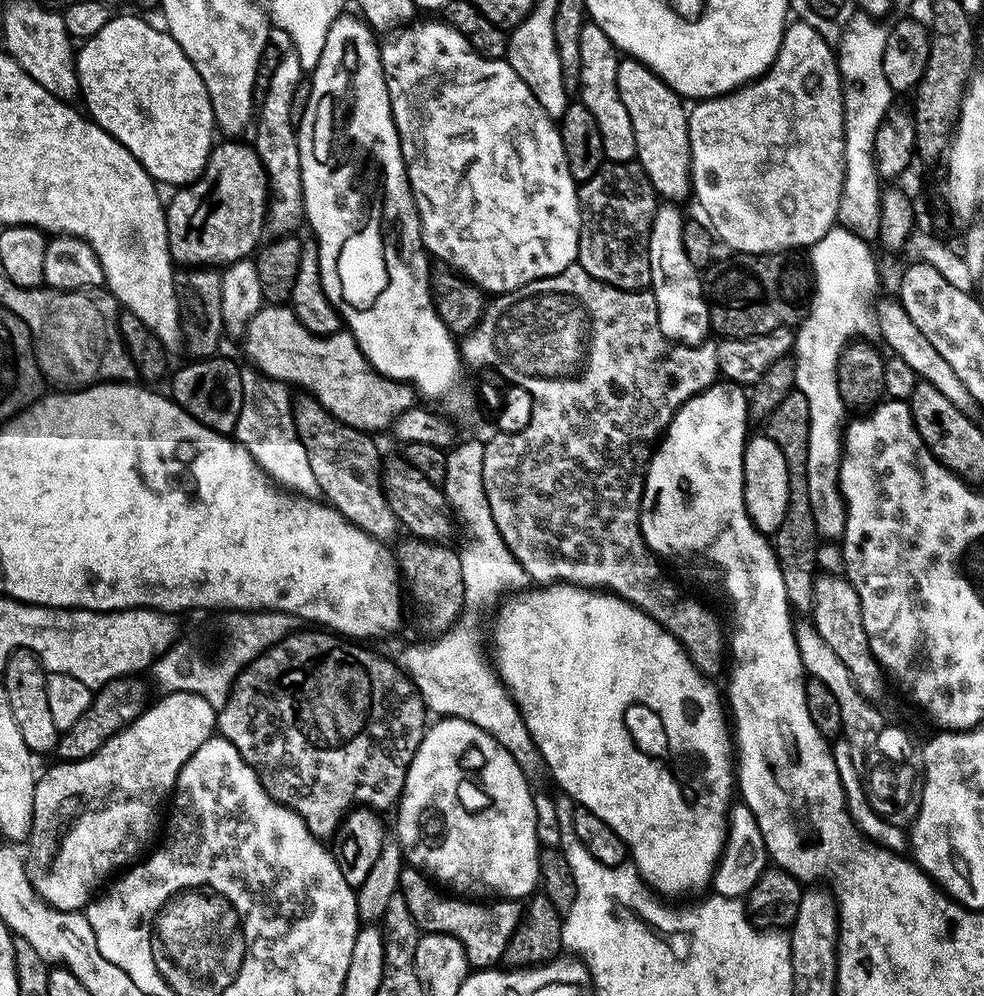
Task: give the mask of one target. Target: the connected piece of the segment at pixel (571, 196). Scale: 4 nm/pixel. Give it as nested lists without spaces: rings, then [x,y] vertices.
[[[436,18],[428,19],[432,20],[426,21],[425,24],[413,23],[389,35],[385,39],[388,41],[383,41],[380,49],[386,90],[390,94],[392,117],[400,139],[404,168],[408,172],[408,185],[420,215],[424,247],[435,259],[436,256],[440,259],[441,265],[459,272],[488,294],[513,292],[532,280],[550,278],[575,265],[580,245],[580,194],[576,179],[570,174],[570,166],[566,166],[566,154],[557,121],[548,116],[546,110],[542,110],[542,106],[538,106],[538,98],[534,98],[534,94],[530,94],[530,86],[526,86],[526,82],[522,82],[518,74],[514,74],[507,59],[491,60],[480,55],[451,24],[439,19],[436,21]]]

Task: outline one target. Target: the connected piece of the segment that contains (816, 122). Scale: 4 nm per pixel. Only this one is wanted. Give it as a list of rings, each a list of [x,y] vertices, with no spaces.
[[[792,22],[784,29],[784,41],[780,43],[780,49],[776,55],[776,60],[763,76],[731,91],[726,92],[722,96],[713,96],[711,98],[704,98],[699,101],[700,104],[696,109],[691,109],[688,112],[688,145],[690,146],[690,154],[692,155],[692,190],[691,195],[696,196],[696,200],[700,203],[700,208],[705,212],[707,223],[710,225],[715,239],[720,240],[728,248],[733,248],[733,253],[736,254],[784,254],[789,250],[796,250],[792,248],[804,248],[804,250],[811,249],[813,244],[818,242],[818,238],[822,238],[822,234],[826,234],[826,230],[830,230],[837,223],[836,215],[838,214],[838,202],[842,194],[842,186],[844,185],[844,89],[840,78],[840,70],[838,67],[838,56],[834,48],[827,45],[822,38],[822,34],[812,29],[810,25],[801,22]]]

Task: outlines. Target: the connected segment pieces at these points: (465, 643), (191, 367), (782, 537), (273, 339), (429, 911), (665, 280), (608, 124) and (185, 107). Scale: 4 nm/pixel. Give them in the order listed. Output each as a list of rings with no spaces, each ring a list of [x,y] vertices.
[[[466,620],[457,623],[451,632],[445,632],[433,642],[408,644],[405,648],[394,649],[390,652],[391,659],[396,661],[412,685],[420,691],[424,707],[429,713],[437,712],[435,715],[440,718],[453,716],[474,722],[474,726],[486,730],[486,734],[510,750],[520,768],[539,769],[542,764],[540,752],[536,749],[530,730],[486,655],[486,644],[480,641],[479,626],[472,620]]]
[[[224,354],[196,358],[188,363],[192,364],[184,364],[176,373],[171,373],[172,401],[182,410],[186,410],[186,414],[190,414],[190,418],[194,418],[202,426],[215,432],[235,433],[236,423],[242,414],[242,378],[245,373],[234,361],[227,360]]]
[[[793,390],[786,394],[786,399],[774,409],[766,421],[766,434],[782,450],[782,458],[786,458],[788,471],[788,505],[786,518],[782,518],[782,526],[774,534],[774,547],[778,566],[782,570],[782,582],[786,582],[786,598],[789,605],[797,613],[811,613],[814,602],[814,582],[818,575],[816,565],[816,549],[818,533],[814,522],[814,510],[810,506],[810,494],[806,486],[806,450],[810,442],[810,402],[806,402],[806,394]]]
[[[283,304],[261,306],[258,314],[254,314],[254,318],[250,318],[250,322],[244,327],[242,339],[244,339],[244,352],[248,355],[249,362],[257,368],[255,371],[259,375],[266,376],[270,380],[279,380],[285,386],[297,384],[300,390],[313,396],[328,413],[352,428],[376,434],[379,428],[387,429],[395,424],[396,419],[405,410],[417,403],[417,393],[409,385],[386,378],[372,369],[351,332],[341,330],[333,336],[316,336],[310,330],[306,330],[302,322],[298,322],[291,307]]]
[[[406,866],[403,868],[403,870],[400,872],[400,887],[398,889],[399,895],[404,897],[404,901],[406,902],[406,906],[410,910],[410,914],[414,918],[414,922],[420,927],[421,933],[425,932],[445,932],[448,936],[453,936],[454,938],[458,938],[458,942],[462,942],[462,946],[466,950],[466,958],[468,959],[469,965],[473,969],[476,970],[483,970],[485,968],[491,968],[493,965],[497,963],[503,957],[504,951],[506,950],[506,946],[510,942],[510,938],[514,934],[514,930],[517,926],[520,924],[520,918],[522,915],[522,904],[519,900],[509,900],[507,898],[496,898],[493,899],[493,904],[475,904],[474,901],[472,901],[472,898],[464,898],[468,900],[451,900],[448,896],[443,896],[442,893],[436,892],[437,885],[433,883],[431,879],[425,873],[421,872],[418,868],[413,868],[411,866]]]
[[[664,202],[654,214],[648,243],[652,275],[650,289],[658,302],[658,322],[662,326],[662,334],[678,344],[702,344],[709,339],[708,327],[712,324],[713,313],[708,306],[701,273],[692,265],[690,258],[686,258],[686,246],[682,246],[686,216],[676,208],[679,207],[675,203]]]
[[[585,22],[578,34],[578,51],[582,58],[580,71],[579,103],[590,110],[594,122],[598,122],[598,134],[602,134],[602,150],[605,161],[614,164],[627,164],[636,160],[636,139],[634,126],[630,122],[630,114],[626,106],[622,106],[622,98],[618,94],[618,50],[610,38],[606,38],[606,30],[600,24]]]
[[[120,14],[109,17],[108,22],[101,30],[98,30],[93,36],[87,37],[81,44],[83,44],[82,48],[80,49],[79,47],[74,56],[75,70],[80,88],[79,95],[82,100],[84,98],[84,104],[87,108],[85,111],[89,119],[99,125],[104,132],[110,133],[119,144],[123,145],[128,153],[140,162],[157,183],[161,185],[170,184],[172,188],[181,188],[198,179],[204,172],[205,164],[214,147],[214,134],[216,135],[215,120],[205,83],[202,82],[201,75],[198,74],[198,70],[194,69],[193,63],[186,57],[185,52],[178,46],[178,42],[175,42],[174,38],[161,27],[158,29],[134,14]]]

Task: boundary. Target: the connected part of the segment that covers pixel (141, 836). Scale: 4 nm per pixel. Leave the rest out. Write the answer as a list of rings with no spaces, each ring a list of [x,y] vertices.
[[[170,692],[161,695],[159,698],[161,700],[156,705],[153,703],[151,706],[145,707],[144,713],[133,724],[127,724],[118,734],[111,736],[97,752],[90,754],[90,758],[71,762],[56,762],[56,765],[49,772],[41,771],[39,773],[36,789],[34,790],[32,832],[26,841],[26,847],[28,847],[28,850],[26,849],[26,865],[29,882],[32,883],[34,891],[45,903],[51,904],[59,911],[81,911],[93,899],[94,893],[97,891],[95,888],[100,883],[103,885],[113,874],[119,873],[121,870],[127,869],[133,862],[139,861],[153,847],[152,839],[155,838],[156,831],[159,828],[161,831],[162,828],[160,807],[163,804],[165,807],[166,801],[173,795],[176,779],[182,770],[182,766],[186,766],[190,754],[194,754],[194,750],[198,750],[198,746],[202,746],[202,742],[206,742],[217,731],[218,709],[210,706],[210,702],[206,702],[206,698],[202,698],[198,694],[190,694],[189,692]]]

